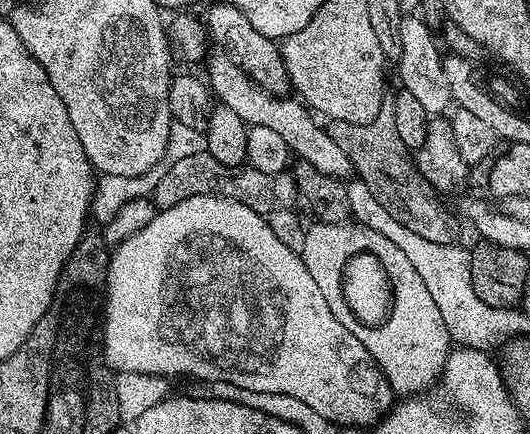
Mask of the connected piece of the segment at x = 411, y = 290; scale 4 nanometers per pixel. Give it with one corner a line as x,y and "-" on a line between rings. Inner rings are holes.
358,222
345,224
320,224
312,223
305,234
305,246
301,253
309,274
313,274
313,282
317,282
321,294
325,294
325,302
329,302
329,310
369,350
369,354
375,359
387,381
391,384
391,391
400,397
406,398
432,387
438,381
447,354
453,347
451,335
447,333
445,318
441,318
441,310
437,310
437,302
433,302
433,294
425,290
425,282
421,282
421,274
413,270
413,262
405,258
405,250
393,246
385,234
377,234
377,230
366,228
-
369,246
375,250
385,264
389,264
389,272
397,286
397,306
392,319
384,320
382,324
367,325
357,318
349,310
349,305
342,292
345,288
343,283
345,270
341,270
345,258
351,252
357,252
361,248

